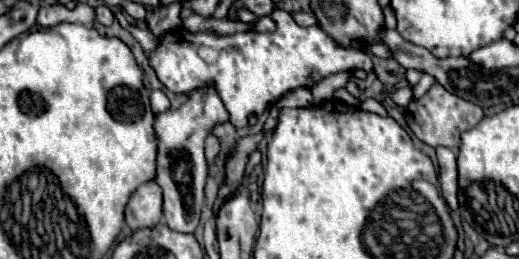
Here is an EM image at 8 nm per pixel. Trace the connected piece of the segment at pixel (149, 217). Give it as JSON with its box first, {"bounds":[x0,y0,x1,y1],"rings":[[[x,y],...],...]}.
{"bounds":[125,182,163,230],"rings":[[[155,182],[141,184],[129,198],[125,206],[125,224],[131,230],[153,228],[163,216],[163,192]]]}

